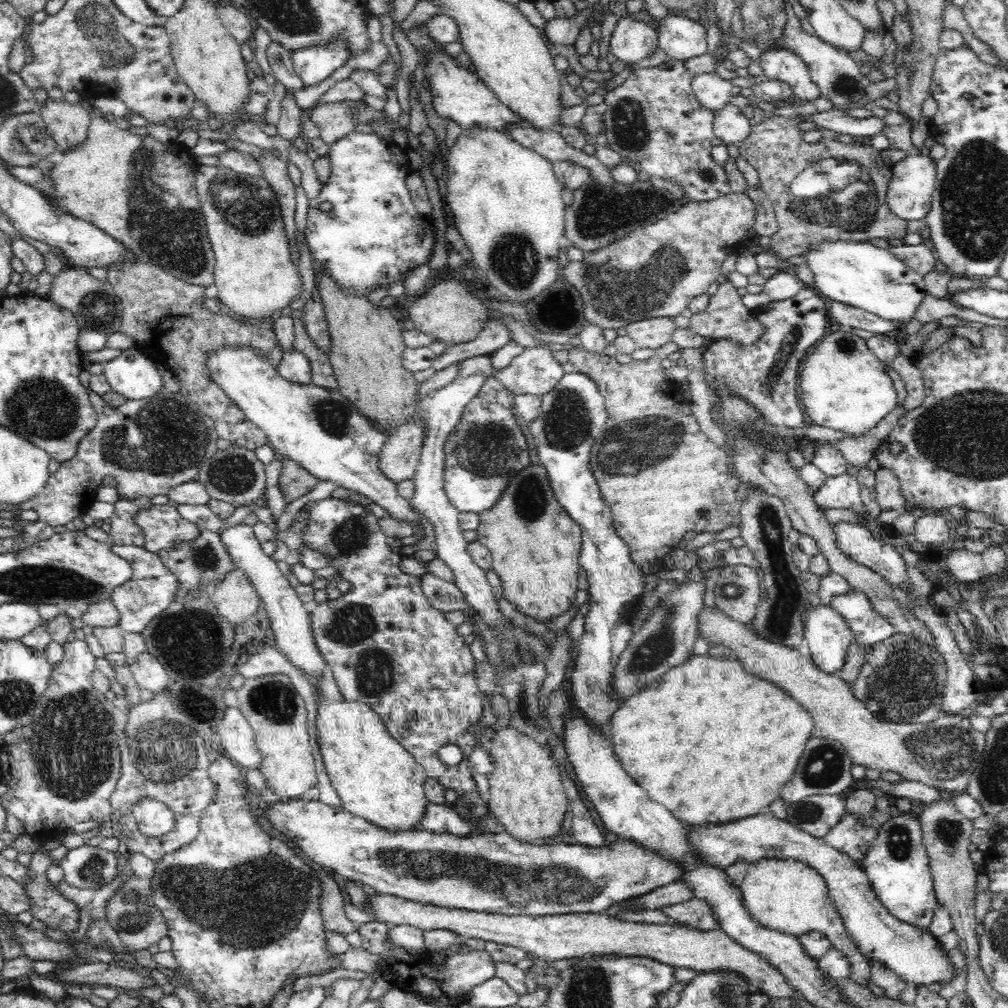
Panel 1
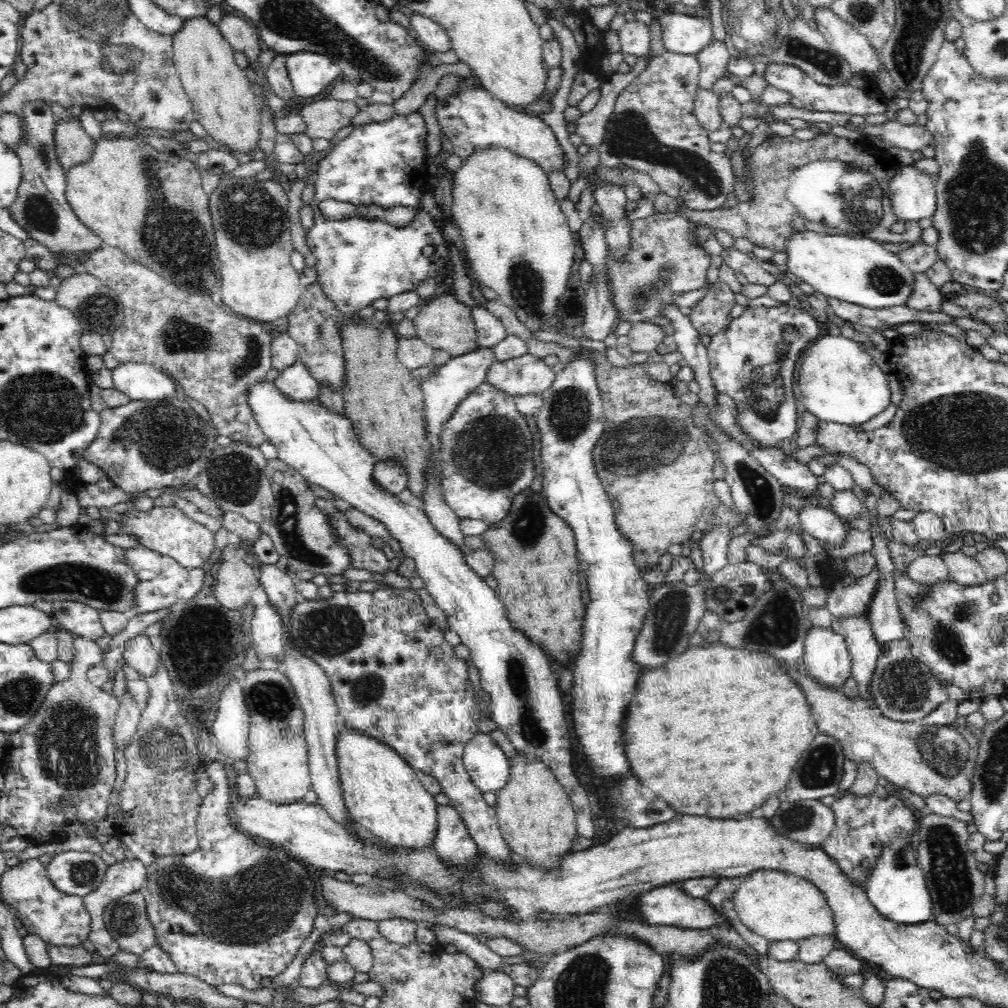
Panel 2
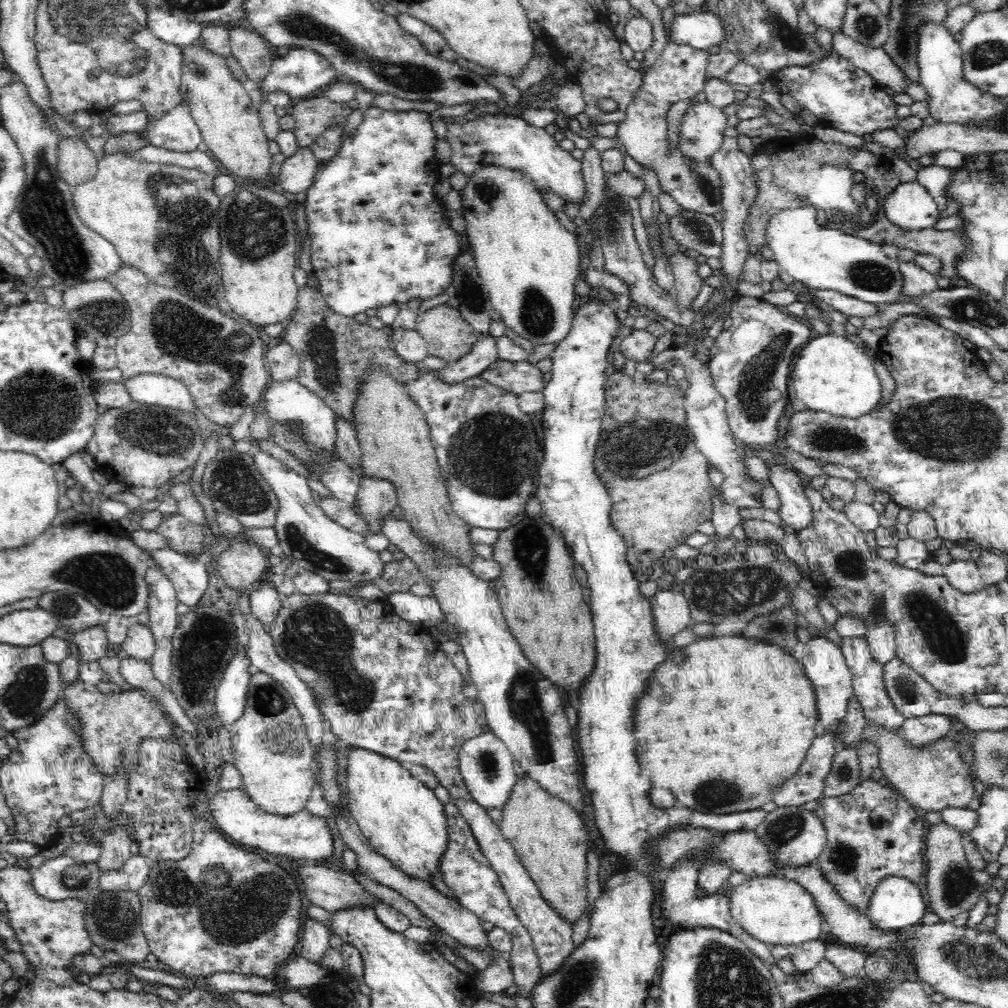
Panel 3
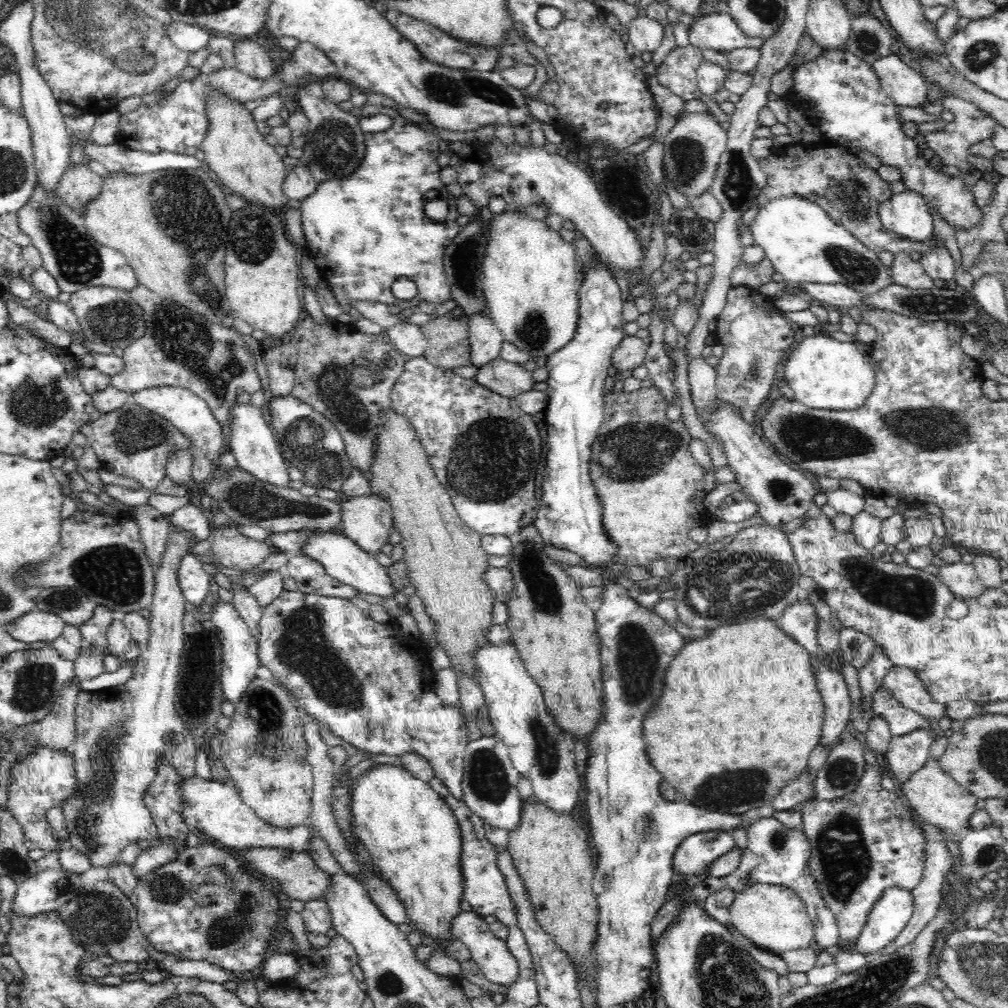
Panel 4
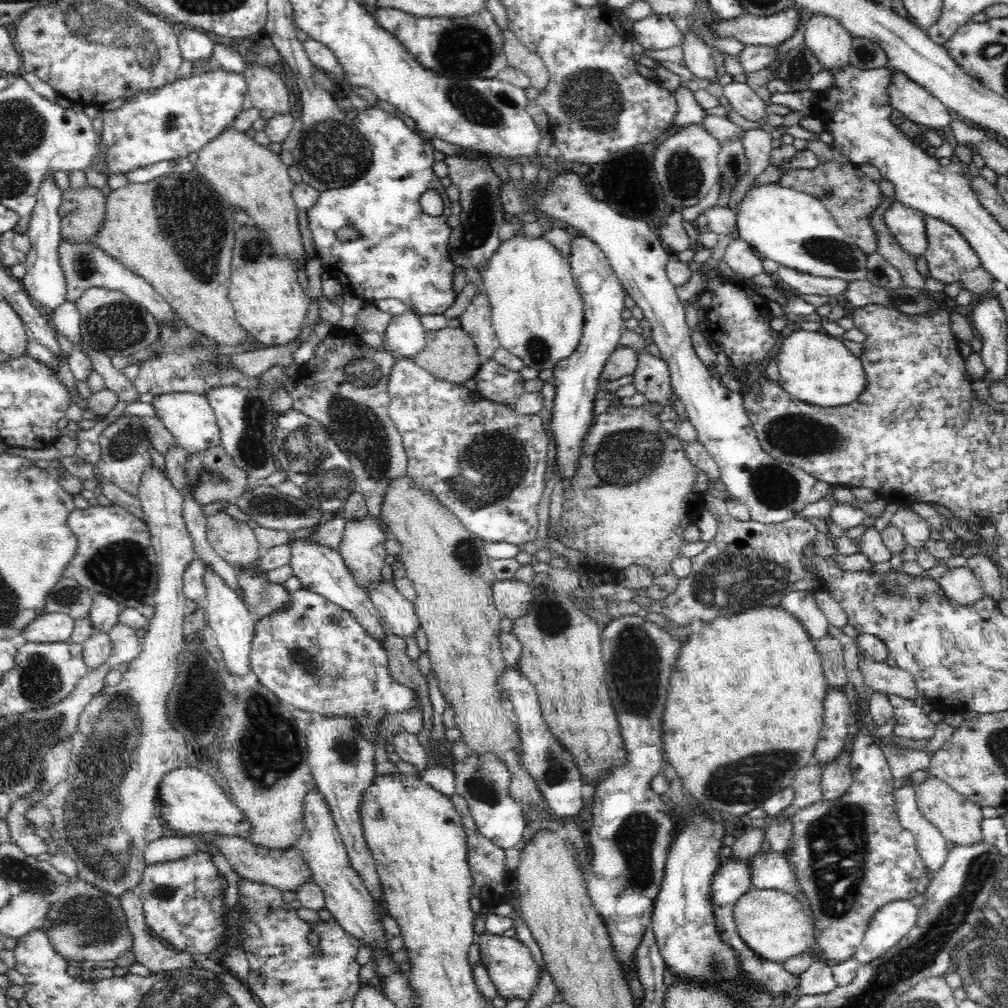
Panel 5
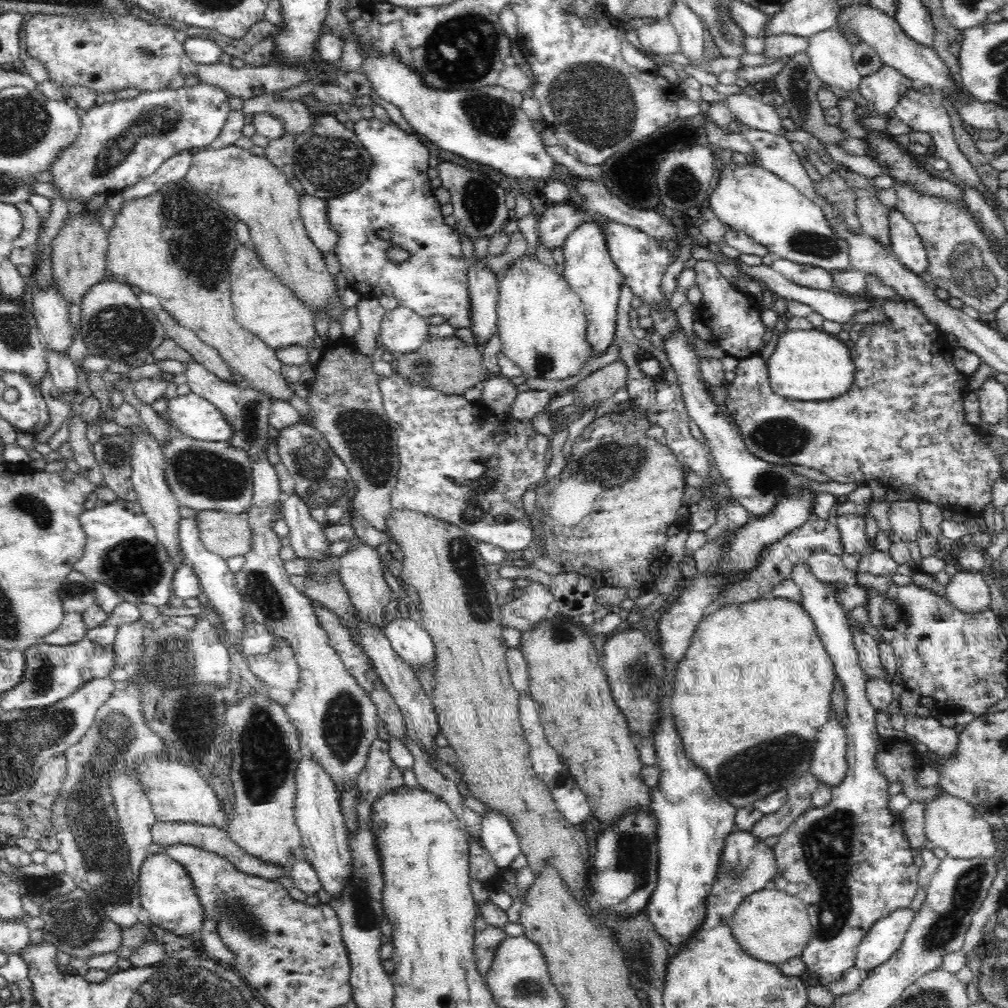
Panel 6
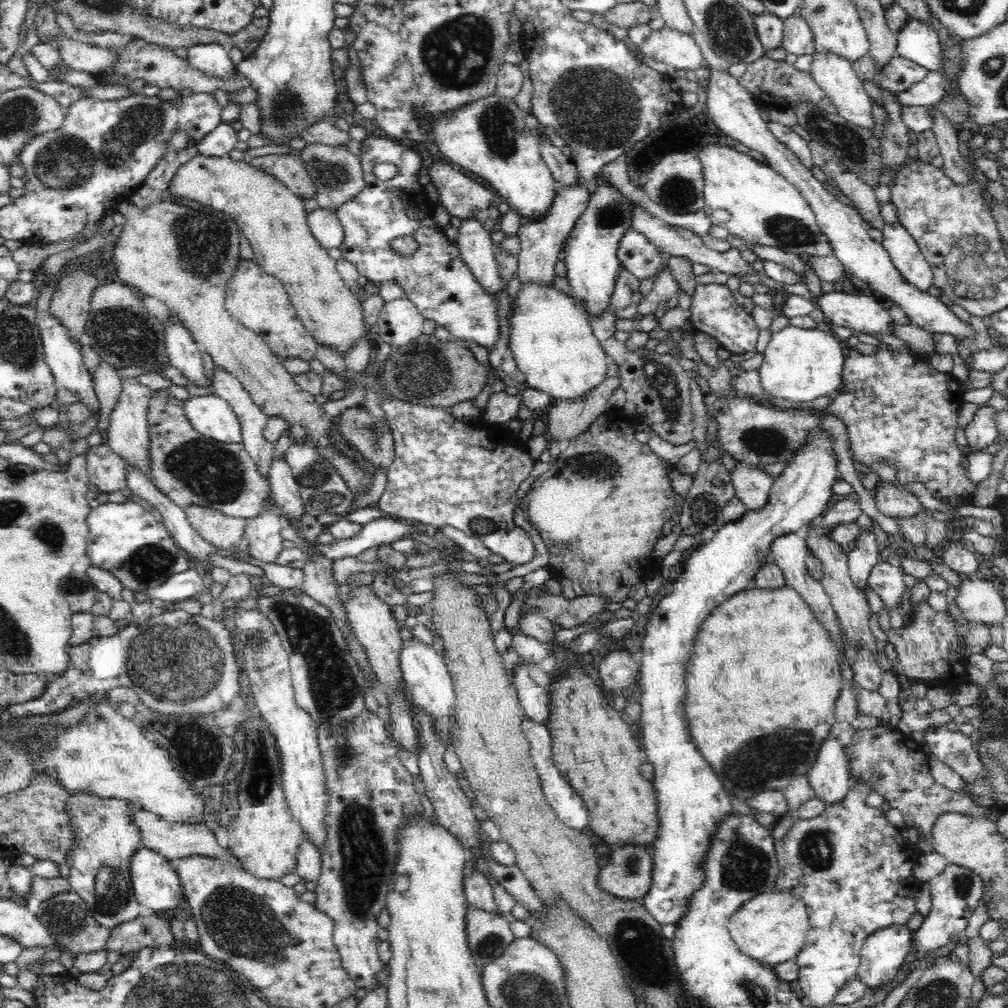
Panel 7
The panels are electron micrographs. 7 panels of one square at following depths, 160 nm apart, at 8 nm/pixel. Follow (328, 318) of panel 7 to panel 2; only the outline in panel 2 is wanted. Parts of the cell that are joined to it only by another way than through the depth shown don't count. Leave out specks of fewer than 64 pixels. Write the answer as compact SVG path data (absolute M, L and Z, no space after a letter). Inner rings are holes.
M205 17L185 20L172 38L173 61L183 89L193 102L195 120L216 142L248 156L260 140L261 116L240 56L226 41L219 25Z

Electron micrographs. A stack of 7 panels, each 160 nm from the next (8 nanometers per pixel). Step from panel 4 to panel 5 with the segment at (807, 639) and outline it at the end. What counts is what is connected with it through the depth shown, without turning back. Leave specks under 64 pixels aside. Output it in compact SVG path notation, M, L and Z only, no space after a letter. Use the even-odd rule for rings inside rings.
M792 590L780 598L779 606L789 611L806 629L810 639L816 641L827 634L828 620L816 603L814 591Z

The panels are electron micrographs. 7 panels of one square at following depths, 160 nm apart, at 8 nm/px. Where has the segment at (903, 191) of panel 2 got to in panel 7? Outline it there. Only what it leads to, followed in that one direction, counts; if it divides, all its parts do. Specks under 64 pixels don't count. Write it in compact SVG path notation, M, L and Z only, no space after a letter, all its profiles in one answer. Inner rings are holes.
M900 221L887 224L882 230L882 245L899 276L906 284L914 285L916 289L927 291L933 284L933 270L920 251L914 237L900 224Z

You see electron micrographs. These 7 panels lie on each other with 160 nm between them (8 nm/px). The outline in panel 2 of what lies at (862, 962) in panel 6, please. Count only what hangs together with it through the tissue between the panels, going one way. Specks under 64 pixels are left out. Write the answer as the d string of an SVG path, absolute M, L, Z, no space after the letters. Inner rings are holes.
M897 840L890 842L878 858L865 890L878 913L898 925L914 925L933 920L933 901L926 883L926 876L917 858L916 844Z

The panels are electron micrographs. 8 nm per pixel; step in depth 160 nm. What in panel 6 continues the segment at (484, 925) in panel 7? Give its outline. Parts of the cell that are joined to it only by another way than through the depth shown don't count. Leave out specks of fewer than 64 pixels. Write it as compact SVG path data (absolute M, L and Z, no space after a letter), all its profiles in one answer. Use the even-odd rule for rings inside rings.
M488 926L483 931L475 930L474 934L474 958L482 976L490 971L496 949L502 940L506 938L504 927Z

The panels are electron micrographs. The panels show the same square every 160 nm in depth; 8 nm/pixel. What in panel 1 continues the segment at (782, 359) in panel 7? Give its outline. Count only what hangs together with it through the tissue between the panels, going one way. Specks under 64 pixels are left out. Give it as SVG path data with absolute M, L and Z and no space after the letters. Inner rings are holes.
M846 329L844 332L832 332L832 334L826 332L805 358L806 362L804 362L802 372L800 372L800 406L804 408L804 414L810 418L811 425L825 426L843 432L847 437L856 438L864 435L868 430L875 428L882 418L885 418L894 408L897 408L898 397L894 389L894 384L892 383L892 378L887 374L887 367L870 350L866 339L852 333L850 329Z

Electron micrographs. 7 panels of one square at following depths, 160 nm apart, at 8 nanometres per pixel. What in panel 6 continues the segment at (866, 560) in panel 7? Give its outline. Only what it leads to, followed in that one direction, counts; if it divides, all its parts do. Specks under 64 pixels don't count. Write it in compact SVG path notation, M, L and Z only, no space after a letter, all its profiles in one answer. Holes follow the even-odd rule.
M858 514L838 515L835 525L839 528L843 550L848 554L861 552L867 554L870 550L865 531L865 517Z

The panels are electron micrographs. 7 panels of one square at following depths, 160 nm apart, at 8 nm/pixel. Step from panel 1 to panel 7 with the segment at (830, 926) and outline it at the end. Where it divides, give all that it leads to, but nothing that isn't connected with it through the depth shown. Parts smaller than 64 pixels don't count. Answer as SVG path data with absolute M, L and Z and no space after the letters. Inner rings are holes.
M771 890L748 900L730 918L727 927L742 953L754 961L776 966L796 957L802 950L810 925L806 906L798 898Z

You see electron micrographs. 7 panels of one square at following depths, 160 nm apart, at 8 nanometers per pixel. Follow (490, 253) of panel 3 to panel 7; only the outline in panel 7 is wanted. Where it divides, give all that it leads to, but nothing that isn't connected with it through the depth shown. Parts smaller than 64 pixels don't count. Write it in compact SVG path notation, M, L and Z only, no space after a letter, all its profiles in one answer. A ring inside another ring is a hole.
M524 283L514 300L509 320L509 355L524 374L528 386L542 390L555 401L578 402L604 382L611 358L602 349L588 321L588 314L573 297L554 288L554 285Z

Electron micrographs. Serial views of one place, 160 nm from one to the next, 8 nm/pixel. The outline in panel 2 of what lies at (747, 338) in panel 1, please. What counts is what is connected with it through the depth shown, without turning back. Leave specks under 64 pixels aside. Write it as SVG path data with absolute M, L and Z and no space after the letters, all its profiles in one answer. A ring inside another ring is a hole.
M717 280L709 284L706 296L693 308L690 322L701 335L712 337L732 322L730 312L734 306L736 293L726 283Z

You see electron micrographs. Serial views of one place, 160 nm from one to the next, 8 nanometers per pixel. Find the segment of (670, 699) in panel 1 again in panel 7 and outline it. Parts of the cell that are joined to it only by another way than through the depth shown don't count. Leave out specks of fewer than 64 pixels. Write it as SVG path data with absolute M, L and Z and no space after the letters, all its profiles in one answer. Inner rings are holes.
M788 585L775 588L752 587L740 590L711 610L706 620L701 624L698 636L696 636L694 650L692 650L692 658L686 666L686 700L684 700L684 706L686 706L688 726L690 726L694 744L702 752L704 760L718 774L718 778L722 780L729 795L732 794L740 801L744 801L746 798L754 798L756 794L764 790L783 791L790 784L792 778L806 775L809 772L822 743L831 734L834 721L836 721L835 705L840 700L840 694L844 690L840 661L842 653L844 653L844 648L830 639L830 632L826 631L826 626L813 613L809 603L801 597L801 594L798 594L797 590Z

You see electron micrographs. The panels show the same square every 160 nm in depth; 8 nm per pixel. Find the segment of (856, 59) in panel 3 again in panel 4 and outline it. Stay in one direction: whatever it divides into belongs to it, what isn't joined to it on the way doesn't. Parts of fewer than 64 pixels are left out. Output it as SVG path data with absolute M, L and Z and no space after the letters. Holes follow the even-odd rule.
M898 54L883 56L871 62L882 90L899 106L921 107L928 102L922 75L914 71Z

